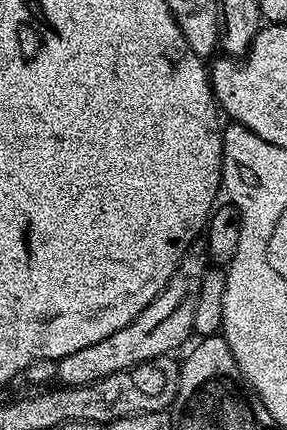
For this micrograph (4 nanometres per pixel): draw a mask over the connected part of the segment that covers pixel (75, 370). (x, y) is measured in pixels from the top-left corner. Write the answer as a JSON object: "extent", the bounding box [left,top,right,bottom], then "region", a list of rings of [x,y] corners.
{"extent":[58,242,210,388],"region":[[[200,242],[191,244],[188,253],[178,262],[170,282],[166,282],[166,286],[157,294],[154,302],[150,302],[150,306],[146,306],[146,310],[142,310],[142,314],[138,314],[134,322],[122,326],[122,330],[114,330],[110,338],[102,338],[102,342],[94,342],[94,346],[86,346],[82,350],[74,350],[74,354],[66,354],[66,358],[58,361],[59,383],[65,388],[86,386],[90,382],[98,382],[98,378],[110,378],[110,374],[118,374],[122,370],[133,368],[135,364],[145,364],[148,360],[156,360],[160,356],[175,353],[175,348],[182,347],[184,343],[187,345],[188,336],[193,335],[194,306],[198,306],[198,290],[202,290],[202,278],[208,273],[209,267],[210,261],[205,245]]]}

